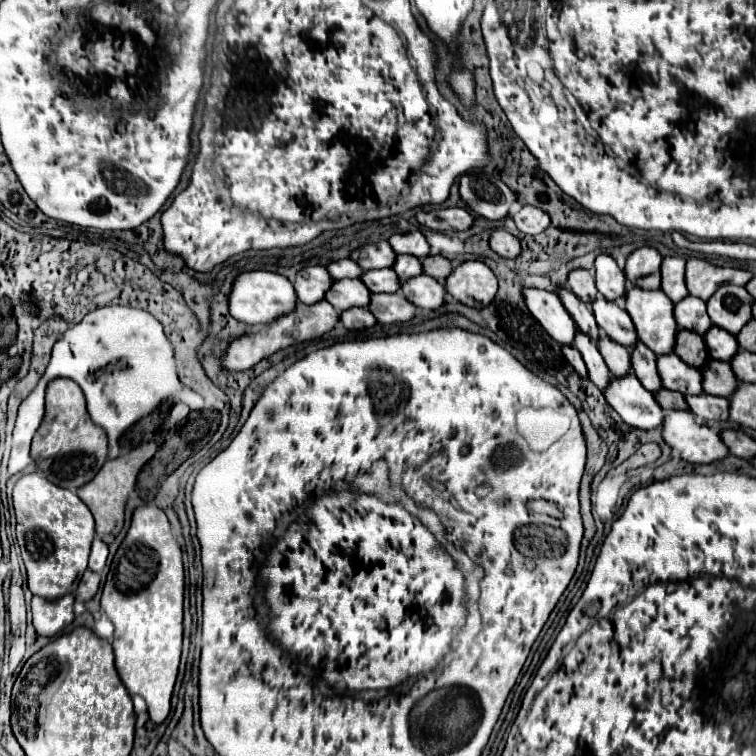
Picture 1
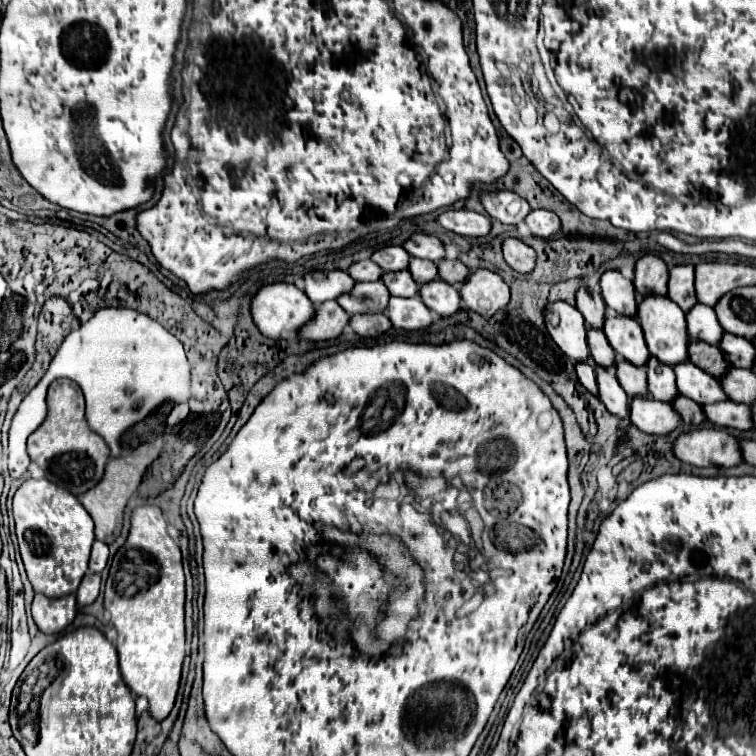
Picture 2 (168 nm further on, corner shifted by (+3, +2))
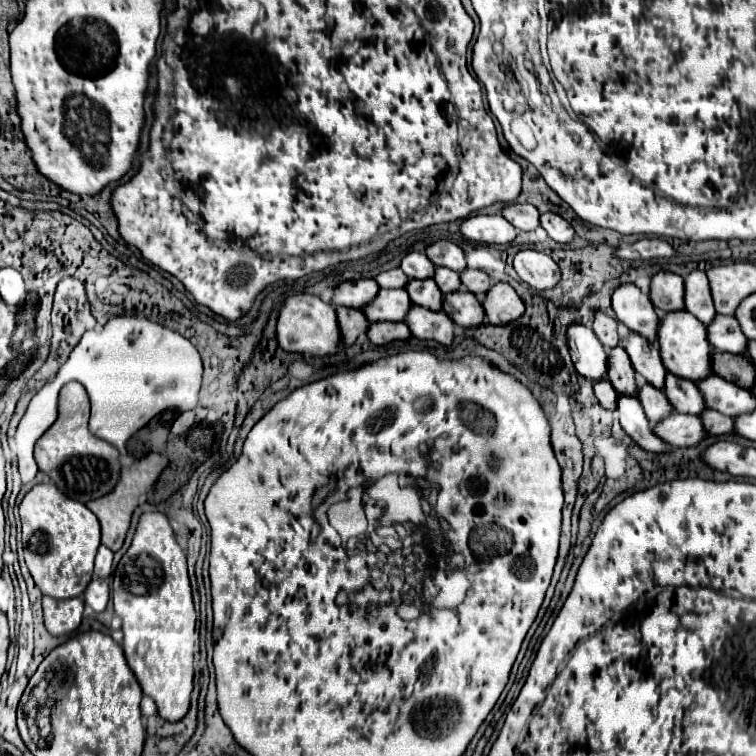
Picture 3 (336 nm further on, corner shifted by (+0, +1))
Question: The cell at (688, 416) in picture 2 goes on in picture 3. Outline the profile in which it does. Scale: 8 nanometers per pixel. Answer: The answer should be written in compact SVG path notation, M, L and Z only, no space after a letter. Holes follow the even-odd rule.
M707 411L705 415L701 415L701 421L705 423L705 429L709 435L729 435L733 433L733 419L727 415L719 415L717 411Z

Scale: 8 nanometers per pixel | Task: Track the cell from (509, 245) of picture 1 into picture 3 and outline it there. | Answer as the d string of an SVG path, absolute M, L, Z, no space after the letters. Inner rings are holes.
M523 249L515 255L513 267L521 281L525 281L529 287L535 291L547 291L557 285L561 279L561 269L559 265L545 253L533 251L533 249Z

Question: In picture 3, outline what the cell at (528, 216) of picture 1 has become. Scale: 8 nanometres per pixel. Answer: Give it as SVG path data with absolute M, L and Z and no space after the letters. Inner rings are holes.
M543 213L541 215L541 227L557 243L569 243L575 237L575 229L571 227L571 223L565 221L561 215L555 215L555 213Z

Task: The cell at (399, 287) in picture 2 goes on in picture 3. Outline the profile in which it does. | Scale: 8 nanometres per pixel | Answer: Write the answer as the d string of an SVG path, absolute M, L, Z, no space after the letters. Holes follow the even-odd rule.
M411 279L405 289L407 289L407 293L415 305L421 305L421 307L433 309L433 311L441 309L443 293L437 289L437 283L433 279L425 279L425 281Z

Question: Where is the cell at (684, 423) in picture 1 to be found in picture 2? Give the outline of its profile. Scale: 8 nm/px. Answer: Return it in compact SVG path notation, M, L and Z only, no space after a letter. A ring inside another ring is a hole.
M698 428L678 434L674 440L674 456L686 464L708 468L722 466L730 468L742 462L738 440L726 430Z

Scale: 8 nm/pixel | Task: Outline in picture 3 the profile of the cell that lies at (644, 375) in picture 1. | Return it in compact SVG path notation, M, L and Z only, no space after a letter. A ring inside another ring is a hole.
M667 373L665 393L667 393L667 397L673 403L673 407L675 407L677 413L701 415L707 409L703 393L697 387L697 383L685 381L681 377L673 377L673 373Z

